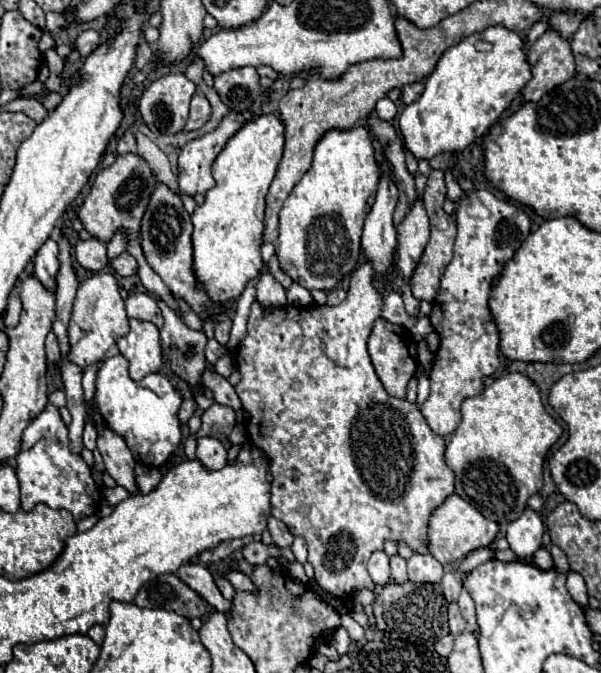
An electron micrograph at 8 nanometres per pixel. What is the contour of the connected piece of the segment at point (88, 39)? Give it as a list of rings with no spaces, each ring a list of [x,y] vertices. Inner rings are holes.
[[[85,30],[77,36],[77,40],[71,44],[71,48],[77,50],[85,58],[93,52],[93,46],[97,46],[97,42],[101,42],[101,34],[95,30]]]

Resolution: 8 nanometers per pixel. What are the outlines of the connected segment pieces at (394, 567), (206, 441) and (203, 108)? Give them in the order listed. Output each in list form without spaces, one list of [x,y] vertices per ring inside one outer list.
[[[401,556],[391,558],[391,578],[395,584],[405,584],[407,578],[407,562]]]
[[[199,438],[197,440],[197,460],[203,464],[205,470],[215,472],[227,464],[227,450],[217,438]]]
[[[195,94],[193,100],[191,100],[191,112],[189,112],[189,118],[187,118],[187,124],[185,124],[183,132],[199,130],[201,126],[205,126],[209,116],[211,116],[211,106],[209,106],[207,98],[201,96],[201,94]]]

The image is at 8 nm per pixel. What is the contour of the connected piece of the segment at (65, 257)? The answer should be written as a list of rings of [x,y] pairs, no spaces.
[[[59,234],[59,274],[57,274],[57,320],[53,324],[53,332],[59,340],[59,346],[61,346],[61,354],[65,356],[67,350],[69,350],[69,344],[67,344],[67,324],[69,324],[69,318],[71,318],[71,306],[73,306],[73,300],[75,300],[75,292],[77,292],[77,278],[75,278],[75,272],[71,268],[71,244],[69,240]]]

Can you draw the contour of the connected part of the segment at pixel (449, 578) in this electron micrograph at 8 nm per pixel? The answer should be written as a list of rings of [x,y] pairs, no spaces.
[[[445,572],[443,580],[441,580],[441,588],[443,588],[443,594],[449,602],[457,600],[459,598],[459,592],[461,592],[461,580],[457,578],[455,572]]]

